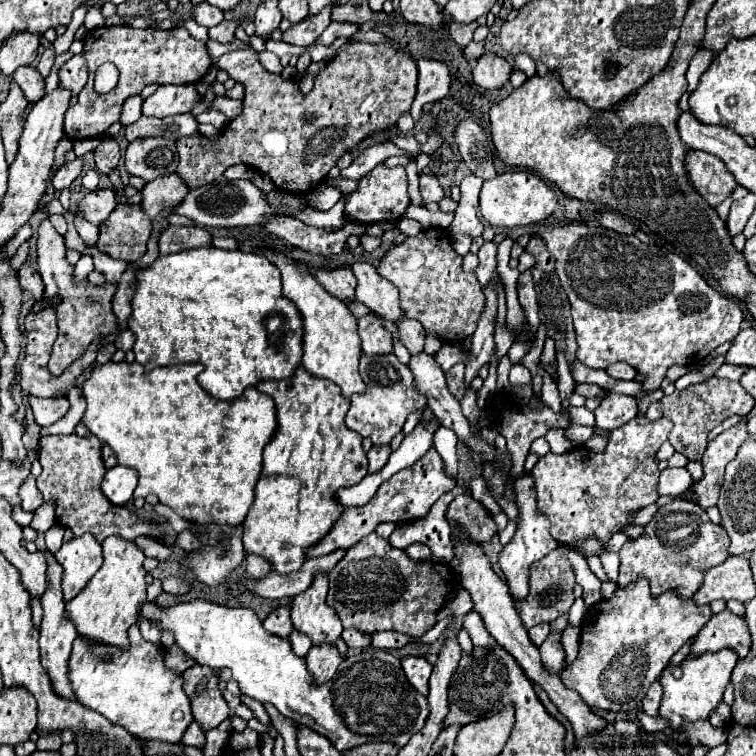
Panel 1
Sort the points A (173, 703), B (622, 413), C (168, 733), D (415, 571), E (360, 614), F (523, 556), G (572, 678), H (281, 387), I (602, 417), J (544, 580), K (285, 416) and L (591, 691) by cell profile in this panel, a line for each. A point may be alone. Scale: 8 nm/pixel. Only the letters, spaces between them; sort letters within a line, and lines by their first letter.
A C
B I
D E
F
G L
H K
J

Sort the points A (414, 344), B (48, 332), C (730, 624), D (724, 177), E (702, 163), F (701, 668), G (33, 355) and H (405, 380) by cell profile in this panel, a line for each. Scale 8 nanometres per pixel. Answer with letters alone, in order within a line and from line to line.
A
B G
C
D E
F
H

